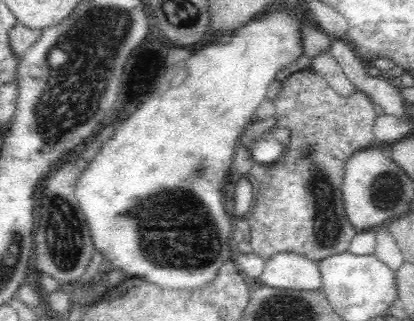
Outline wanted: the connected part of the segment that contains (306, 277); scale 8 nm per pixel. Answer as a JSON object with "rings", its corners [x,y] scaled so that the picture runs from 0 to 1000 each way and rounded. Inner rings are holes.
{"rings":[[[669,785],[640,813],[621,882],[657,897],[754,907],[775,897],[778,857],[768,813],[708,785]]]}

